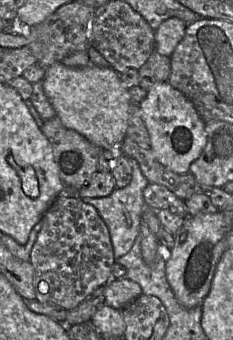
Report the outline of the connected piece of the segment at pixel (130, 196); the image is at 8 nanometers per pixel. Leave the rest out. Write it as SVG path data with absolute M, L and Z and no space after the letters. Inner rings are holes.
M130 158L130 164L133 168L130 183L122 189L114 189L113 192L101 198L83 197L81 200L93 206L108 227L110 239L113 246L113 252L116 259L127 254L133 247L136 238L140 234L140 223L142 221L142 213L146 207L143 191L150 183L142 173L138 162Z

